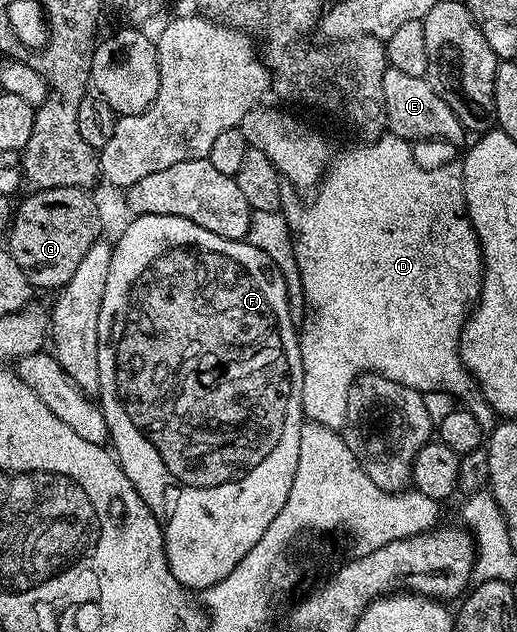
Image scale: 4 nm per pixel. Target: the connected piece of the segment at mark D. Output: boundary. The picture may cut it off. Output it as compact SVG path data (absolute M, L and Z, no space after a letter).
M386 133L379 139L375 139L366 142L364 145L357 145L354 151L349 151L346 155L341 155L330 162L320 184L319 190L312 196L313 204L310 207L297 207L297 203L293 199L286 198L283 203L283 214L285 220L289 223L289 232L293 235L293 248L295 249L295 261L299 265L299 277L301 278L301 284L303 285L303 293L305 294L305 309L306 317L299 325L299 342L301 345L301 364L303 365L303 389L301 390L301 414L308 422L317 423L320 426L325 426L334 429L344 428L345 425L345 410L347 409L347 393L349 387L356 381L357 376L362 373L372 373L374 375L382 375L387 377L391 381L399 381L399 385L407 385L411 389L415 389L419 392L426 392L431 390L443 390L447 393L462 397L462 395L473 394L470 397L469 403L467 403L467 410L479 421L479 425L483 429L489 429L494 426L495 413L490 409L489 404L481 398L480 394L474 393L475 384L473 382L473 376L469 374L469 370L461 363L461 331L465 328L465 320L469 318L477 299L481 296L481 277L485 273L485 261L481 258L481 243L477 239L475 229L471 225L469 220L469 211L465 207L465 192L461 186L461 163L455 161L455 163L441 163L438 167L420 167L417 164L417 159L413 156L410 140L400 139L399 136L392 133Z

